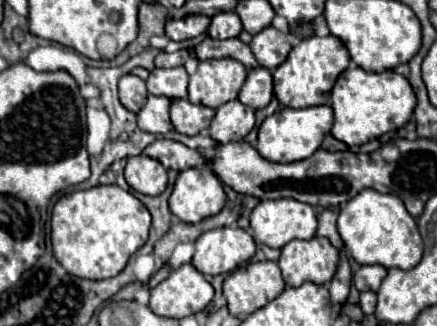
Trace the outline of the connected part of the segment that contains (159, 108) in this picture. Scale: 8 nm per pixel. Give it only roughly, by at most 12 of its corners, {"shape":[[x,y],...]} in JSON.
{"shape":[[148,95],[138,127],[154,135],[172,129],[168,97]]}

